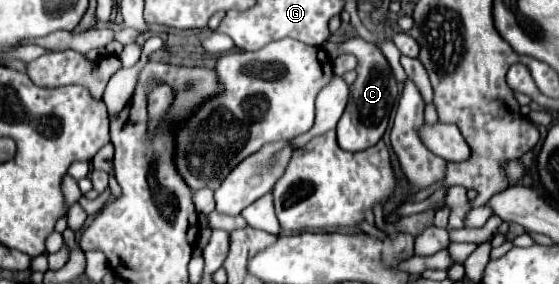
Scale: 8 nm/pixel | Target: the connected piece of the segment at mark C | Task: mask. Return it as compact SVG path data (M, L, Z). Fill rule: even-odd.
M352 37L346 43L342 43L340 47L342 51L350 51L356 55L358 59L358 67L356 67L356 81L350 85L350 99L346 105L344 115L338 121L338 145L346 151L360 151L360 149L368 149L372 145L376 145L386 127L388 127L388 117L390 117L390 109L394 105L394 99L400 95L394 73L386 61L386 57L382 55L382 51L364 41L362 37Z

